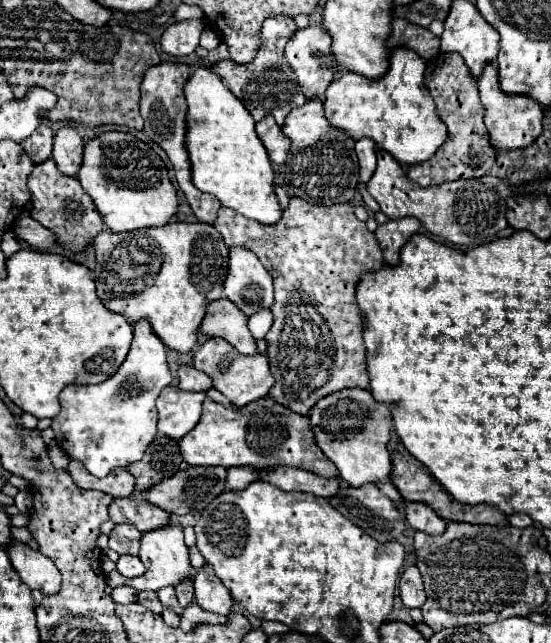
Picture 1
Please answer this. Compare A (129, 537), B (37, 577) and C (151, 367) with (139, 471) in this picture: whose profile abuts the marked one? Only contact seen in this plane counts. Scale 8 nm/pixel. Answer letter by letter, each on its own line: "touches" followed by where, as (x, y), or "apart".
A: apart
B: apart
C: touches (144, 453)

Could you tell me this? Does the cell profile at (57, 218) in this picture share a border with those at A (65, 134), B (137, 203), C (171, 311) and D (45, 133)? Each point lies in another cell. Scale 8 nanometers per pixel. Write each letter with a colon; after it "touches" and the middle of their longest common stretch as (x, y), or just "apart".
A: touches (60, 171)
B: touches (92, 202)
C: touches (98, 235)
D: touches (42, 162)

